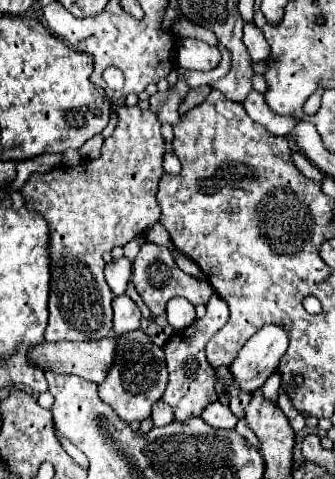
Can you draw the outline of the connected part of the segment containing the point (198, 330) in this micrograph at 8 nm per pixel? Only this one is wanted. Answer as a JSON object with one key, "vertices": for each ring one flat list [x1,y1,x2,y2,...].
{"vertices":[[213,295,207,303,207,315,203,319,195,319,193,325,189,325,187,329,175,331,171,339,165,343,163,351,165,351,165,365,169,371,169,383,161,399,167,401,167,405,171,405,175,413,175,421,199,417,209,403,217,401,215,369,205,359,205,343,227,323,227,317,229,317,229,309,225,301]]}

